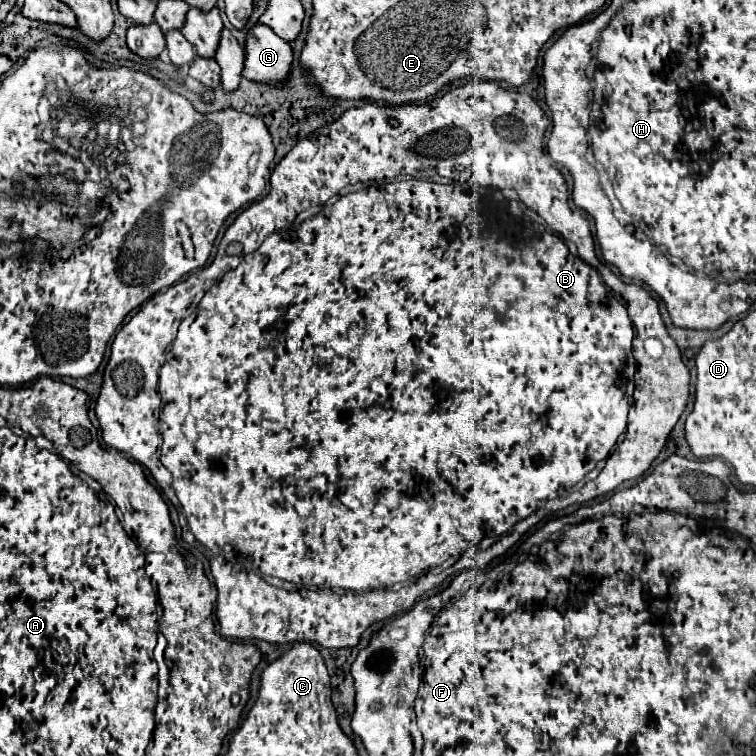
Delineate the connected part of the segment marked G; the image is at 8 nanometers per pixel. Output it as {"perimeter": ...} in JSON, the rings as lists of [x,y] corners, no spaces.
{"perimeter":[[[256,23],[246,37],[246,59],[242,75],[260,83],[278,83],[288,77],[290,63],[290,43],[270,31],[268,25]]]}

